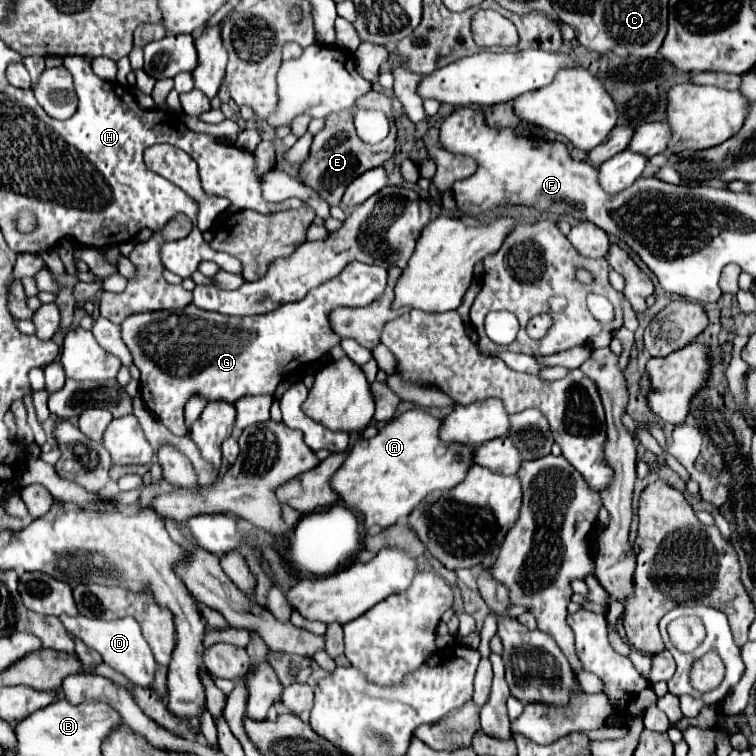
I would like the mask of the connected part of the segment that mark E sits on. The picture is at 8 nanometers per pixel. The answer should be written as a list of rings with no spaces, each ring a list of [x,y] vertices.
[[[368,92],[364,94],[364,98],[360,98],[358,102],[360,108],[374,108],[374,110],[382,110],[388,118],[390,118],[390,134],[380,142],[380,144],[366,144],[356,136],[354,124],[350,120],[350,114],[330,114],[326,118],[324,128],[314,136],[312,148],[310,148],[310,156],[304,162],[304,166],[300,166],[300,180],[314,188],[330,206],[338,206],[348,184],[358,178],[360,174],[364,174],[370,168],[382,166],[386,160],[390,160],[394,156],[394,148],[396,148],[396,124],[394,124],[394,114],[392,114],[392,106],[390,106],[390,98],[384,92]]]

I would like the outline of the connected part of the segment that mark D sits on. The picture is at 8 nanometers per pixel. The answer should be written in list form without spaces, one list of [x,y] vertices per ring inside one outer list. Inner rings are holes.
[[[82,614],[70,618],[70,616],[60,616],[62,624],[66,626],[68,632],[72,632],[76,638],[84,640],[86,646],[94,648],[102,660],[112,666],[116,672],[124,674],[128,680],[136,682],[138,686],[152,686],[154,676],[156,676],[156,660],[154,654],[138,626],[138,622],[132,616],[118,618],[118,620],[100,620],[100,618],[86,618]]]

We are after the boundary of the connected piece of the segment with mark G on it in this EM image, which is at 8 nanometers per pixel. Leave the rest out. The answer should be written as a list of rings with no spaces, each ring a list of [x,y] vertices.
[[[350,262],[332,282],[324,282],[324,286],[310,290],[300,302],[282,306],[272,314],[224,318],[194,304],[180,310],[140,312],[120,324],[122,340],[142,372],[140,384],[148,392],[146,406],[174,436],[186,436],[184,404],[192,394],[204,394],[208,400],[226,400],[230,404],[248,394],[274,394],[288,370],[292,374],[304,366],[304,360],[306,366],[320,360],[340,342],[332,330],[330,312],[342,306],[360,308],[372,304],[384,292],[386,282],[386,268]]]

